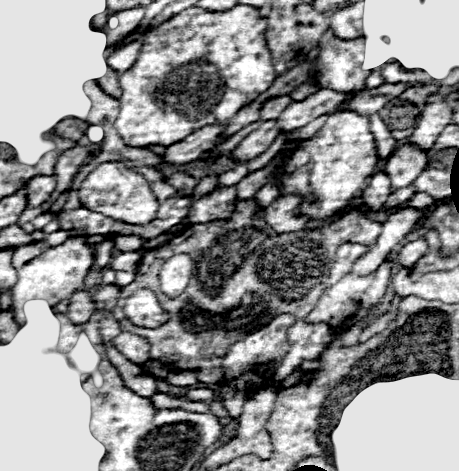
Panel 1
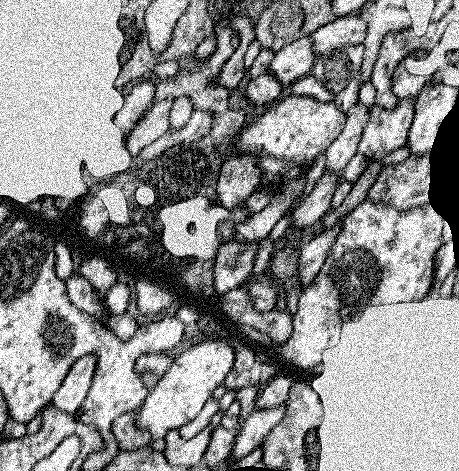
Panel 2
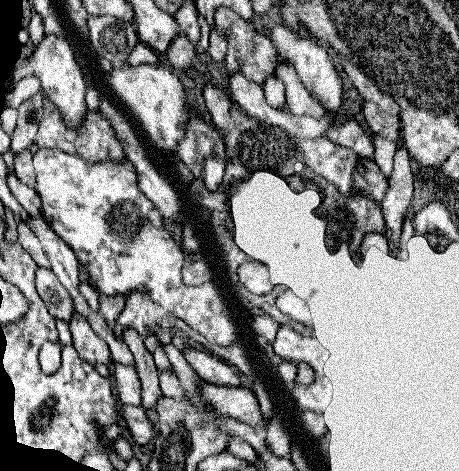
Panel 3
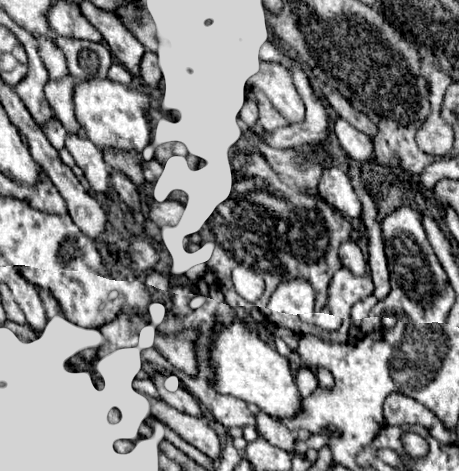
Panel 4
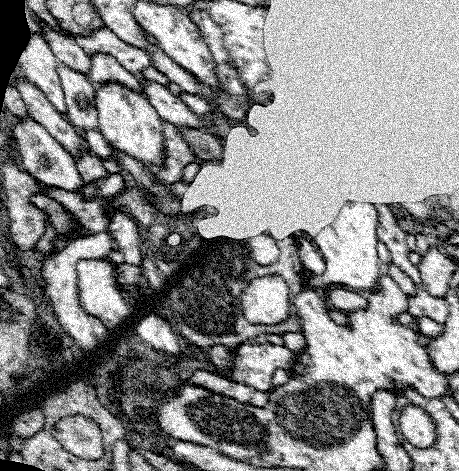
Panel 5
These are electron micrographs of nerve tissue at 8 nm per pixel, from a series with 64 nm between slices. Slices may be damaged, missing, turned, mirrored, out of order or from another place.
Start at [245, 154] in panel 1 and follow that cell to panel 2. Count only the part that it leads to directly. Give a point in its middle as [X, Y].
[316, 206]

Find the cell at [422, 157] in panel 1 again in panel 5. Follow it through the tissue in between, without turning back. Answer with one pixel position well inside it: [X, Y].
[40, 109]

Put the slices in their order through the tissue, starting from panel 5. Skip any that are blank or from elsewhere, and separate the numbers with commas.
5, 4, 3, 2, 1

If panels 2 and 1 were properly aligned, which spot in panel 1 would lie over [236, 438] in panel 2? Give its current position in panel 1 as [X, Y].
[9, 219]

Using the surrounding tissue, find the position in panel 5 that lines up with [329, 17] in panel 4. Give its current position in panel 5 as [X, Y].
[15, 350]

